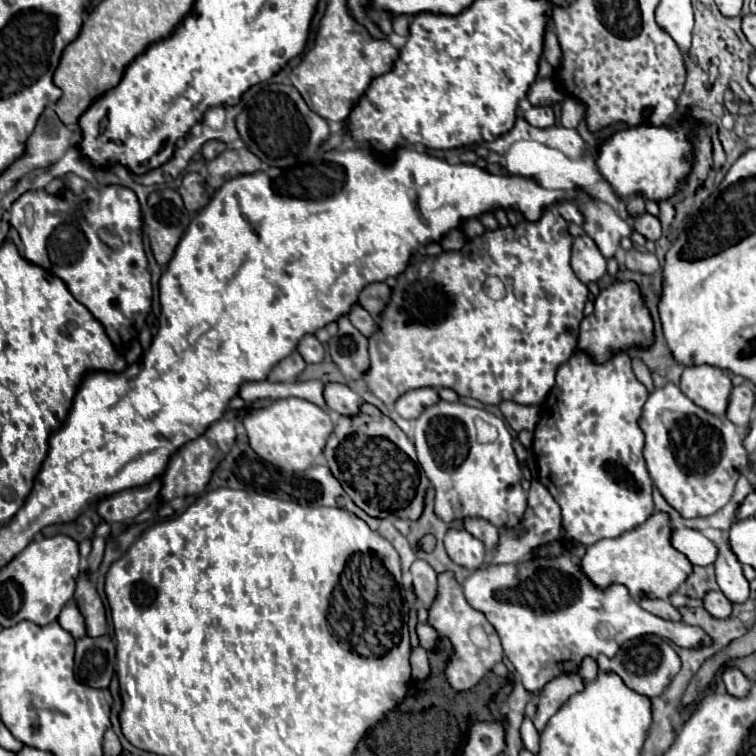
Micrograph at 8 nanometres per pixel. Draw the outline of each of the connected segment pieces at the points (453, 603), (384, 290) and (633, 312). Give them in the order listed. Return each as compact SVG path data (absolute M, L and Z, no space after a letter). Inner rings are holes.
M443 571L437 575L437 597L429 607L427 623L439 635L443 635L451 641L453 653L449 655L449 659L445 663L445 677L447 677L447 683L451 685L453 691L467 691L467 689L475 687L483 679L483 675L487 671L491 671L491 667L503 659L503 647L501 647L499 635L495 633L493 625L485 619L485 615L475 611L467 603L465 595L463 595L463 587L461 587L461 583L457 583L453 571ZM475 629L483 631L483 635L485 635L483 645L477 645L475 635L473 635Z
M371 283L369 287L365 287L359 295L359 305L363 309L367 309L373 317L377 317L381 313L381 309L385 307L385 303L389 301L391 289L387 283Z
M613 281L609 287L601 289L595 299L595 311L581 321L581 331L577 339L579 351L589 351L597 363L609 359L609 351L627 351L635 347L651 347L655 341L653 319L645 307L645 299L635 281Z

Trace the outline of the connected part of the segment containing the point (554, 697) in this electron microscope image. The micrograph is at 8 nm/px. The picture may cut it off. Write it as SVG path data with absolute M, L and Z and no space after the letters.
M559 675L557 679L551 679L539 693L539 703L537 703L537 713L533 717L533 725L537 731L543 731L547 725L549 717L557 713L557 709L575 693L583 689L583 681L579 675Z

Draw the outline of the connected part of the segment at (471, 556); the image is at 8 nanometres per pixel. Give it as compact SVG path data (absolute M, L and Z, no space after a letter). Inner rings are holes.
M449 529L445 535L445 549L451 561L467 569L479 569L485 561L483 543L465 529Z

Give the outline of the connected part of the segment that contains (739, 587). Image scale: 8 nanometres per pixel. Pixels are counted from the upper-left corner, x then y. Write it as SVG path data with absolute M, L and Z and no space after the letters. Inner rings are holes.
M729 541L715 543L715 547L719 549L719 555L713 563L719 589L733 603L745 603L749 599L749 581L743 575L743 569L741 569L737 555L733 553Z

